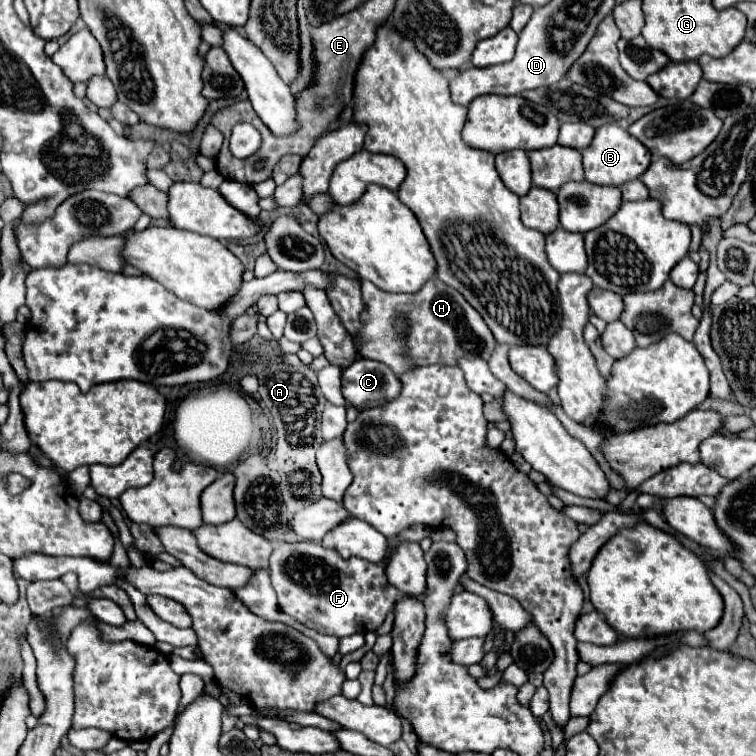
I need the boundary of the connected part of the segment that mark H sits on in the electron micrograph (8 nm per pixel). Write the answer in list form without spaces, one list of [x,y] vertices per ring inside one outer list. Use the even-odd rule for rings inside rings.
[[[439,278],[427,282],[415,294],[389,294],[377,288],[373,282],[361,282],[365,312],[361,314],[363,328],[359,336],[359,354],[371,360],[379,360],[387,364],[397,376],[407,372],[413,366],[429,366],[429,364],[445,364],[457,366],[459,358],[483,358],[489,360],[493,346],[497,346],[489,326],[483,318],[473,310],[473,306],[451,286],[445,286]],[[405,300],[413,302],[405,308]],[[397,312],[405,312],[409,318],[409,336],[407,340],[397,340],[393,330],[393,318]]]

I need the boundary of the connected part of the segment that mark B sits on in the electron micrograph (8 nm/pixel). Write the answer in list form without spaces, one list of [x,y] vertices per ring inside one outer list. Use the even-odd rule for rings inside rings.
[[[607,124],[597,128],[593,142],[581,154],[583,154],[585,180],[593,184],[605,184],[605,186],[621,186],[629,180],[637,180],[651,164],[649,150],[617,124]]]

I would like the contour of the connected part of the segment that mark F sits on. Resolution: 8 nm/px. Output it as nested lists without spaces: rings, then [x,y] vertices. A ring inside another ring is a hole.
[[[311,540],[277,544],[269,558],[269,572],[279,608],[285,610],[285,614],[307,628],[337,638],[377,630],[399,596],[399,592],[389,586],[383,564],[373,566],[373,562],[365,562],[363,558],[345,560],[335,550]]]

